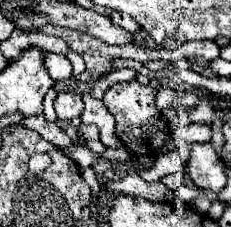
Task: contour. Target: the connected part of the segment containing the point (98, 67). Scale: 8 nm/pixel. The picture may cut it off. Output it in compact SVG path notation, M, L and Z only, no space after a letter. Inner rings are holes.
M43 26L41 30L45 34L55 34L55 36L63 38L71 50L75 50L79 56L83 56L93 80L99 80L103 74L110 72L113 68L113 60L117 60L117 58L131 58L131 60L139 60L145 64L149 60L159 60L159 58L167 60L173 54L171 50L149 50L149 48L143 48L137 44L109 46L89 34L79 34L75 30L59 28L59 26Z

